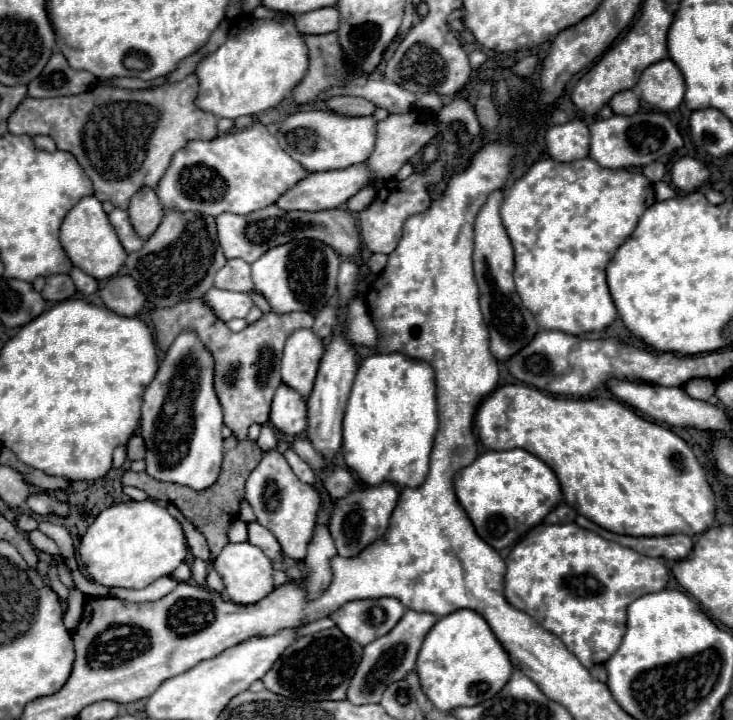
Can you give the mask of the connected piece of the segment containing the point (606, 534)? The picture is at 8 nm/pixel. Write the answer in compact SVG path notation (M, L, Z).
M577 516L575 522L591 532L597 532L601 534L603 538L609 538L621 546L627 546L627 548L633 548L637 550L639 554L645 554L645 556L655 556L655 558L665 558L665 560L683 560L691 548L693 548L693 542L689 536L685 534L675 534L675 536L651 536L651 538L633 538L633 536L621 536L621 534L613 534L601 526L597 526L595 522L591 522L589 518L585 516Z

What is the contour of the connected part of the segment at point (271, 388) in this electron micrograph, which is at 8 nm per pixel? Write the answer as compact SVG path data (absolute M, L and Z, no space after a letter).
M193 298L193 300L177 302L171 308L155 310L153 324L161 350L167 350L175 340L175 336L185 328L193 328L199 334L201 342L205 342L205 346L213 350L213 356L217 358L215 386L223 406L225 424L233 430L233 434L237 434L237 438L245 438L253 422L257 424L269 422L271 400L277 386L281 384L279 360L289 330L311 328L313 320L309 312L287 312L287 314L267 312L257 322L249 324L243 332L231 332L227 324L213 314L213 310L205 304L203 298Z

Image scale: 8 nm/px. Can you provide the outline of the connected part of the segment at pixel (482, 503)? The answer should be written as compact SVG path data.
M515 450L483 452L473 464L455 474L455 494L469 514L477 534L495 550L513 546L519 536L537 526L561 500L561 486L553 470L537 456Z

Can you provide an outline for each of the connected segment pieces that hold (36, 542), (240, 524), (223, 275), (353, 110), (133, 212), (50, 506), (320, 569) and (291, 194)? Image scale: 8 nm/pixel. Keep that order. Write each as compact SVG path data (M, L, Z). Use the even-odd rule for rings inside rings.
M31 530L31 532L29 532L29 540L31 540L31 544L33 544L37 550L51 554L57 562L65 562L63 556L61 556L59 546L57 546L57 544L47 536L47 534L43 534L41 530Z
M235 520L229 528L229 540L231 542L245 542L247 540L247 522Z
M241 258L227 260L227 264L215 276L215 288L235 290L235 292L251 292L253 290L251 266Z
M337 96L337 98L329 98L325 108L331 108L331 110L335 110L339 114L345 114L345 116L367 116L367 114L373 114L379 106L369 102L367 98Z
M143 186L137 194L133 194L131 204L129 204L129 216L131 216L133 228L137 230L137 234L143 240L149 238L149 234L153 234L153 230L157 230L163 214L165 214L165 210L159 202L155 188Z
M35 492L27 498L27 508L39 516L47 516L47 514L55 514L65 518L69 514L69 504L67 502L59 502L55 498L51 498L47 492Z
M317 526L305 556L305 588L309 598L317 598L325 592L325 588L331 582L331 558L337 554L333 546L333 538L327 530L327 526Z
M363 162L361 164L353 164L349 168L343 168L343 170L313 172L307 178L303 178L301 182L297 182L295 188L287 190L275 204L281 206L283 210L309 210L309 212L327 210L327 208L339 208L351 196L355 196L369 180L371 180L371 172L369 172L367 164L363 164Z

